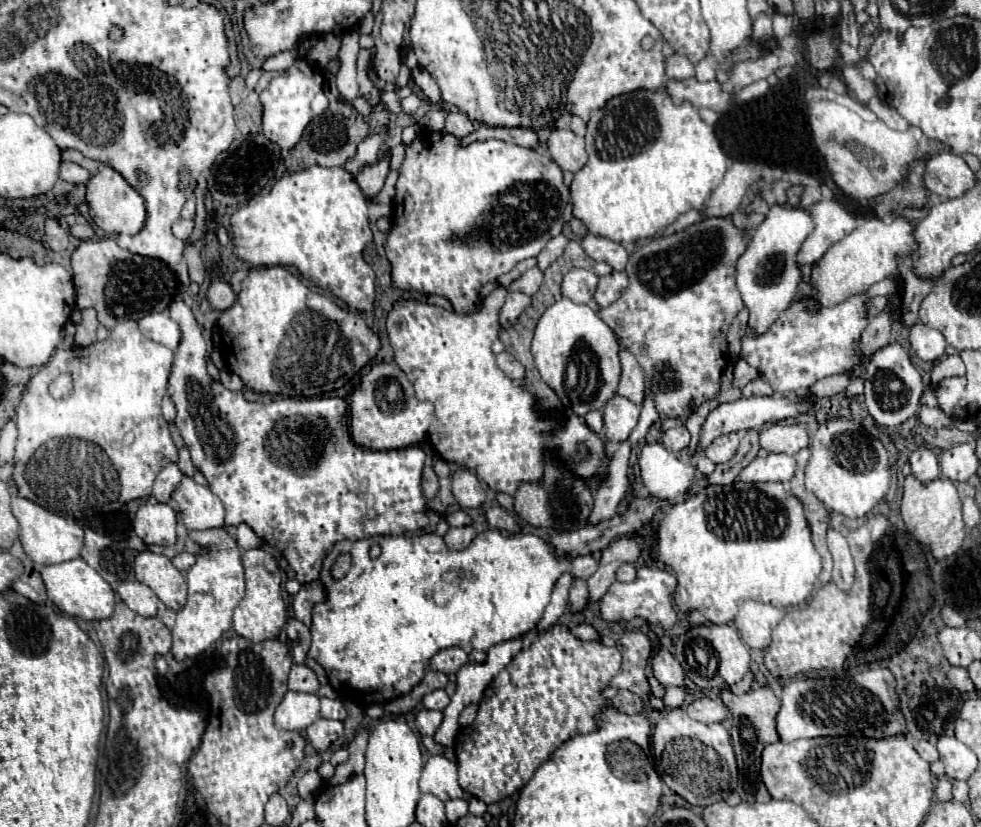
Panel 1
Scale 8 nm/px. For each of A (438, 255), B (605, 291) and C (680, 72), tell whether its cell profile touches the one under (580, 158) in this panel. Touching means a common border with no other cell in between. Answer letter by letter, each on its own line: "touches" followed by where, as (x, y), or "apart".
A: touches (555, 162)
B: apart
C: apart

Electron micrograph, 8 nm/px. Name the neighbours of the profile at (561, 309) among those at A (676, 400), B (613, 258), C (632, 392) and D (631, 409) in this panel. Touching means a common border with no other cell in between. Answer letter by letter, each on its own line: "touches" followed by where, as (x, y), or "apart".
A: touches (609, 327)
B: apart
C: touches (620, 369)
D: touches (607, 401)

